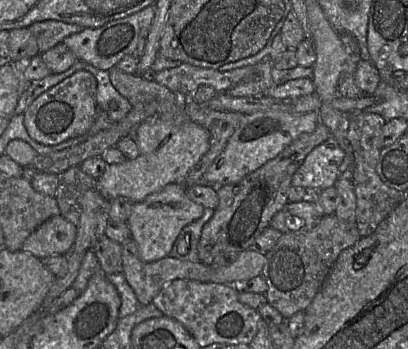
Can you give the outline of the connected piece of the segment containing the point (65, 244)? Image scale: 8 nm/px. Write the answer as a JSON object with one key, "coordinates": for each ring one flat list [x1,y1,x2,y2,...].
{"coordinates":[[60,214,42,223,21,245,20,250,42,259,65,255,76,237,76,227]]}

